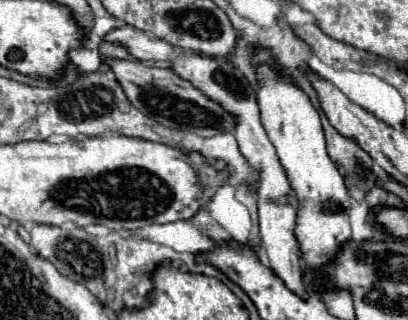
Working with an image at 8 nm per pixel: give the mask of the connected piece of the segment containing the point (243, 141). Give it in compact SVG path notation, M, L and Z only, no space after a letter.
M122 24L116 30L108 32L104 36L104 40L118 42L118 44L126 46L128 52L132 56L136 56L138 60L142 60L142 62L146 62L146 60L174 62L176 64L174 72L178 76L192 82L196 88L206 92L206 96L210 96L212 100L218 100L218 104L222 104L226 108L226 112L236 116L238 126L234 130L234 136L238 140L240 152L248 160L248 164L254 170L260 172L260 184L258 184L260 238L262 238L262 246L266 248L266 254L270 258L270 268L286 284L288 290L292 290L296 296L306 300L310 296L310 290L308 290L308 284L304 280L304 270L302 270L302 264L300 264L300 248L298 248L298 240L294 236L296 200L292 196L292 188L288 184L284 168L282 168L282 164L280 164L280 160L276 156L276 150L270 144L270 140L268 140L268 136L266 136L266 132L262 128L260 112L258 112L258 104L254 100L252 84L234 68L234 64L230 64L224 58L208 58L208 56L200 58L200 56L194 56L194 52L178 52L168 42L164 42L160 38L150 38L150 34L140 32L140 30L132 28L132 26L128 26L128 24Z

